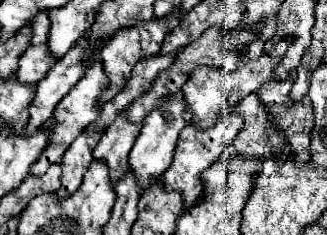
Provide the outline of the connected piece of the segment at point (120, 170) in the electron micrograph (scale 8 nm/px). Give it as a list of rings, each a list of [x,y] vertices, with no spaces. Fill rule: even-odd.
[[[125,111],[107,127],[107,133],[103,133],[103,139],[95,147],[95,159],[103,159],[109,165],[113,183],[129,169],[127,155],[135,143],[135,135],[139,135],[139,127],[143,127],[143,123],[129,121]]]

